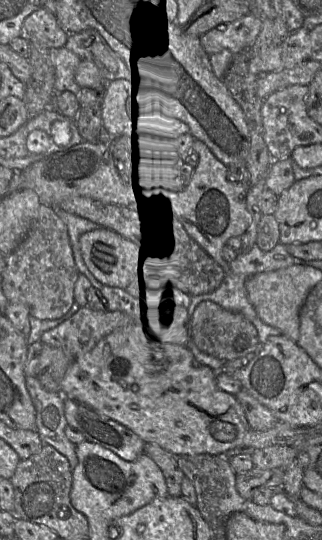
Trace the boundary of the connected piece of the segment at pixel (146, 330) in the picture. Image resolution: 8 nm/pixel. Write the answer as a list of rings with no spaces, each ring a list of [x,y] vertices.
[[[132,324],[129,327],[116,330],[106,335],[98,341],[89,352],[82,356],[77,356],[65,373],[65,377],[61,384],[61,393],[65,398],[75,400],[93,409],[97,413],[122,424],[137,434],[145,443],[157,444],[161,448],[178,456],[200,454],[225,455],[229,450],[238,446],[243,441],[247,432],[251,429],[245,417],[244,410],[236,397],[218,388],[216,384],[216,375],[217,372],[215,370],[198,362],[192,352],[180,341],[176,341],[161,334],[148,324]]]

